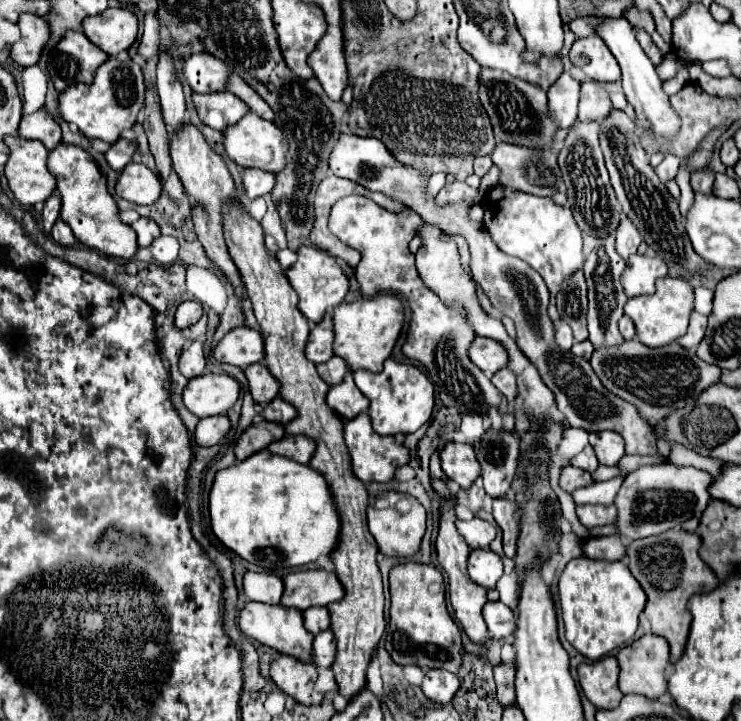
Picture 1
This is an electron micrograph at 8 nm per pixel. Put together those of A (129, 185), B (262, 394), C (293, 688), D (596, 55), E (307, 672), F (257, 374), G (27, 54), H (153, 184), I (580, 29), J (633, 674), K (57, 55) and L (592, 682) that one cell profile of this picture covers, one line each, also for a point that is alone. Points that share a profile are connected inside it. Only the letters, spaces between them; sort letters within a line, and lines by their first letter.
A H
B F
C E
D
G
I
J
K
L

